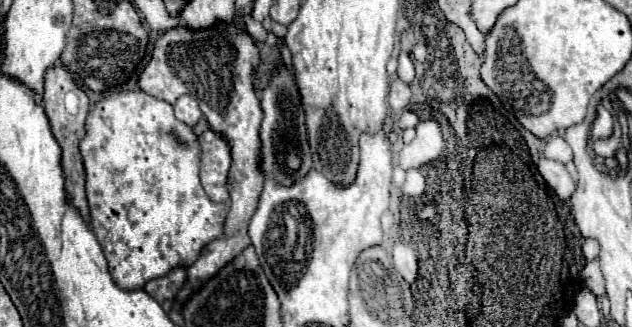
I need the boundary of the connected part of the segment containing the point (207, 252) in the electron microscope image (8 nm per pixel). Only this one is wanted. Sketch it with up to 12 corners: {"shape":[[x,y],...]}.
{"shape":[[236,25],[166,31],[138,87],[192,95],[230,141],[224,235],[186,267],[176,301],[250,245],[262,193],[254,39]]}

